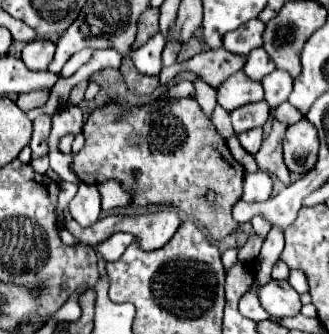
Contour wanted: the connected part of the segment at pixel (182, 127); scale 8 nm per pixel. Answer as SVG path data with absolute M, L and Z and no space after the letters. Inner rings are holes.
M159 96L143 104L103 104L91 112L83 126L83 136L85 146L75 154L71 166L81 182L105 182L115 178L133 194L133 208L149 204L175 206L187 216L193 216L193 220L199 220L215 240L225 238L239 228L231 210L243 192L243 168L233 160L225 140L217 134L211 120L205 118L195 98L187 96L177 100L161 100ZM207 192L215 192L215 204L207 202Z

